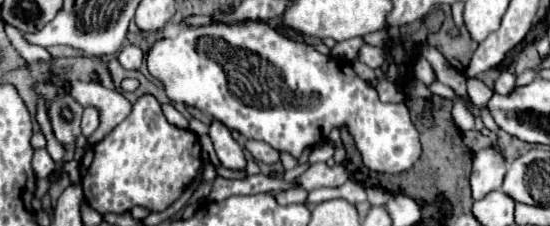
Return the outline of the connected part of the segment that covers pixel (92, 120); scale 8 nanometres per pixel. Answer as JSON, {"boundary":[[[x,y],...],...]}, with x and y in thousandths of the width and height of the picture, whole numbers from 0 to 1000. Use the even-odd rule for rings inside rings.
{"boundary":[[[155,473],[151,500],[151,597],[162,606],[180,562],[180,482],[176,473]]]}

